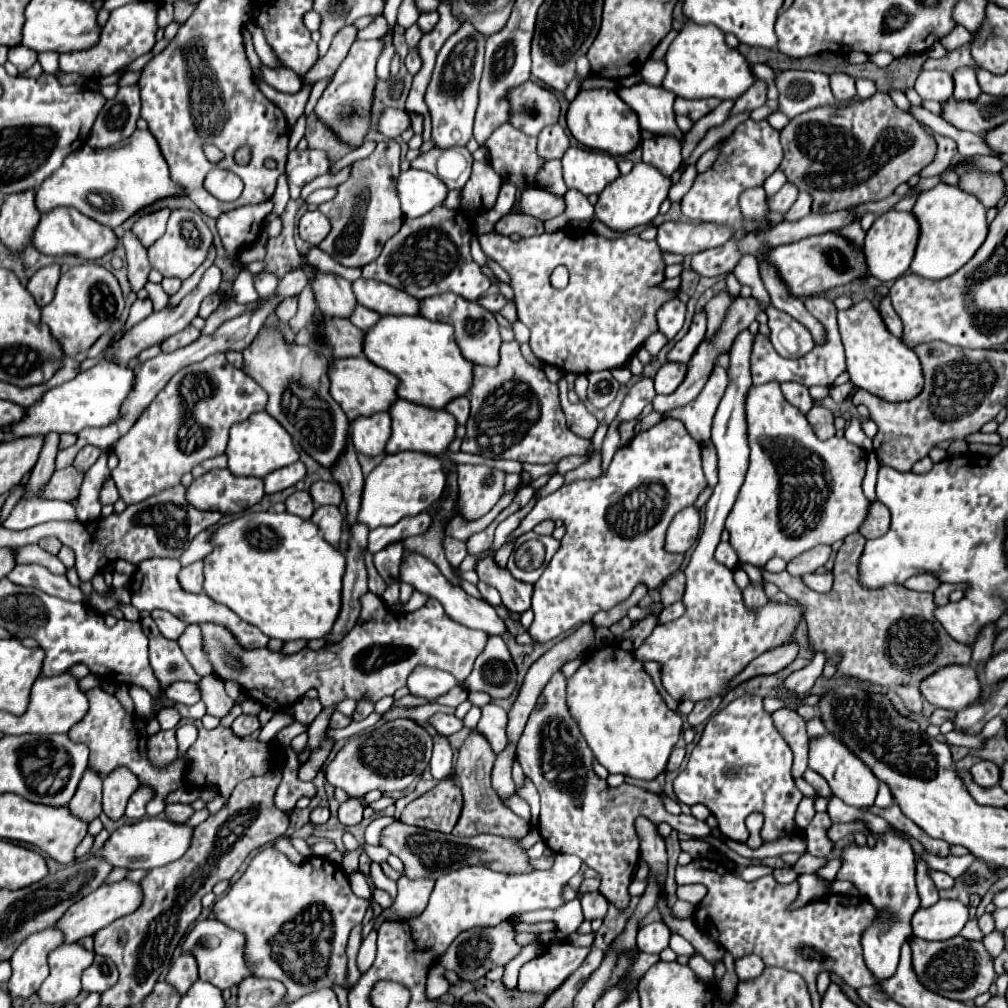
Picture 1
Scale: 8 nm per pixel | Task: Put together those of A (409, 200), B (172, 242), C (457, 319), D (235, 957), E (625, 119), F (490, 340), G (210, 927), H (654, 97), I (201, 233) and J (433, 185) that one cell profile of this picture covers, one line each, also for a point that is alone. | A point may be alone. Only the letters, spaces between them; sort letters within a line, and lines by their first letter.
A J
B I
C F
D G
E
H

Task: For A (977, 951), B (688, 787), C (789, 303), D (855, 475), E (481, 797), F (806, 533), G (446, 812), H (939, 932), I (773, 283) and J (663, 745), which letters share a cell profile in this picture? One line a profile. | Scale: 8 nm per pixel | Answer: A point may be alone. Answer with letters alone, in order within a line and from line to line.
A
B
C I
D F
E
G
H
J

